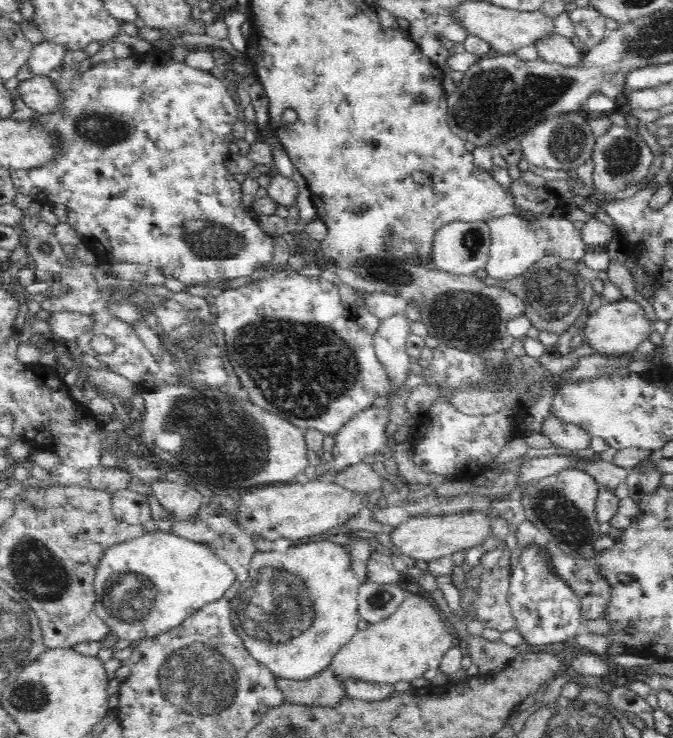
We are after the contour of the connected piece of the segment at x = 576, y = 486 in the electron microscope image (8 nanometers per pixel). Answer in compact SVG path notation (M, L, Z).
M564 467L550 476L528 483L522 490L522 508L525 520L532 522L539 530L534 542L542 544L554 543L562 550L576 557L586 557L592 560L594 569L598 571L595 558L602 554L594 548L594 543L600 536L599 522L595 513L599 484L596 479L585 470L578 467Z

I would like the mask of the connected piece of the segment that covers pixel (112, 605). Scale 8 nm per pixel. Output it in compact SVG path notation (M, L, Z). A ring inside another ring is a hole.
M156 530L122 544L114 544L114 547L104 552L104 558L100 560L96 570L94 608L96 613L110 625L113 639L125 639L134 644L180 626L188 616L192 616L206 604L223 598L226 590L236 582L236 579L234 571L208 546L182 538L172 532Z

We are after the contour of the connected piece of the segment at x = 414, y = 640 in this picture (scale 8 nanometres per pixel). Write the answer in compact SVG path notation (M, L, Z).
M406 593L402 604L388 618L358 630L349 644L334 656L331 666L339 680L356 678L378 684L412 682L425 672L439 669L446 652L453 648L452 627L426 598Z

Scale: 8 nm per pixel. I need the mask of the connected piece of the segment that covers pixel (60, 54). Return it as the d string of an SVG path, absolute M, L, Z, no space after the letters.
M42 39L42 42L34 46L27 60L28 68L34 76L53 77L56 70L63 64L65 54L66 50L61 46Z

